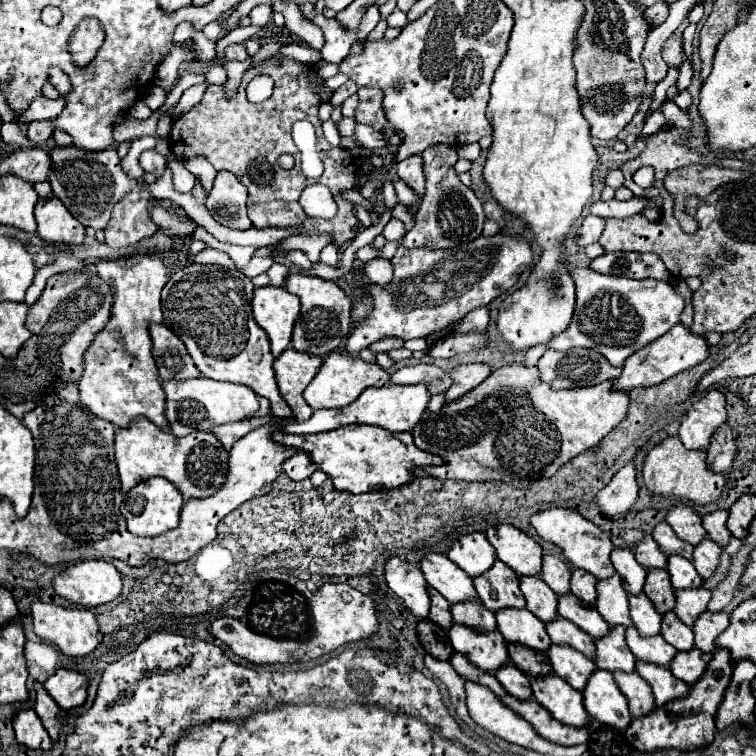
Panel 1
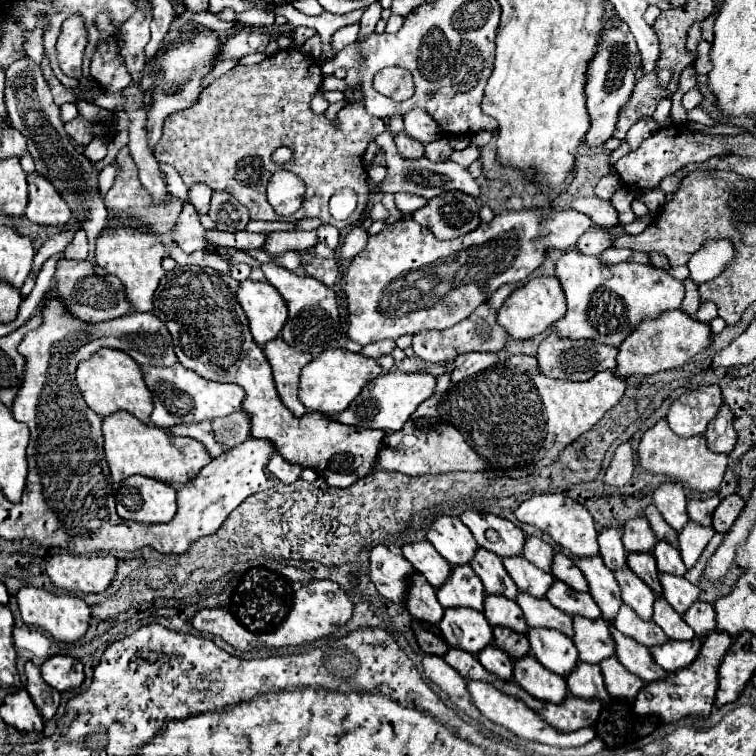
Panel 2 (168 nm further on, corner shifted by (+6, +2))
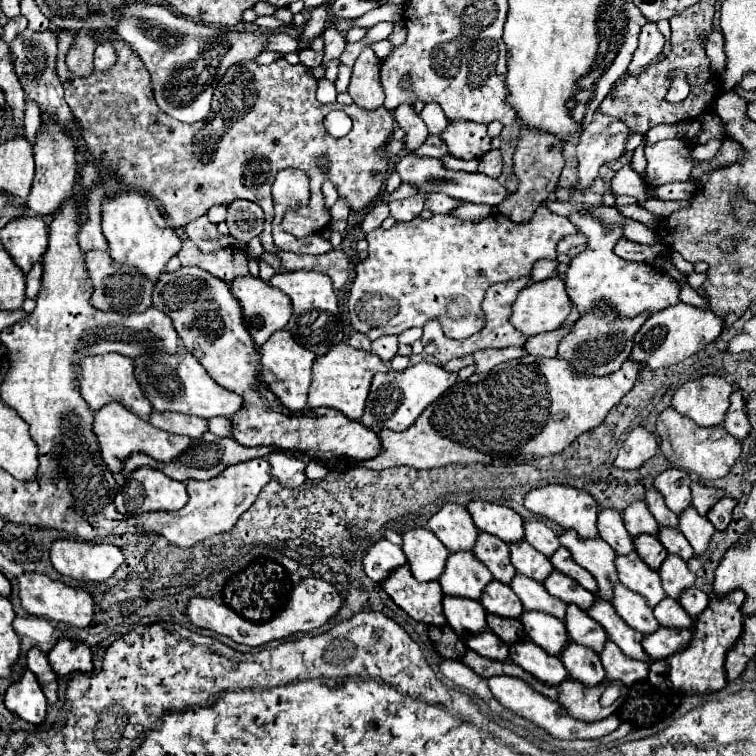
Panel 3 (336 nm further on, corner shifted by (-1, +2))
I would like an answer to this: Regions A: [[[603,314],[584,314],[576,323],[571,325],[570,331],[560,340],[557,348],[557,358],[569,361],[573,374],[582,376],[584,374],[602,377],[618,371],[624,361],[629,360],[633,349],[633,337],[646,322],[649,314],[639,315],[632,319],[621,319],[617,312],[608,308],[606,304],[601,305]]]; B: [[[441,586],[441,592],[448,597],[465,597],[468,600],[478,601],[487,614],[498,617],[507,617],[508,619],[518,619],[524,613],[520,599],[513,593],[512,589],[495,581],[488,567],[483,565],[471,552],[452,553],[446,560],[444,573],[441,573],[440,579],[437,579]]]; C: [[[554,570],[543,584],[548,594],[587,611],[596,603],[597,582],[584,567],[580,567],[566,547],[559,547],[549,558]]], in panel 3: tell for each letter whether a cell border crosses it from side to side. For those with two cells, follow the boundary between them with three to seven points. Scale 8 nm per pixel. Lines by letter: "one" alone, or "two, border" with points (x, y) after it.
A: one
B: two, border (493, 580), (483, 589), (479, 602)
C: two, border (554, 570), (567, 574), (596, 594)

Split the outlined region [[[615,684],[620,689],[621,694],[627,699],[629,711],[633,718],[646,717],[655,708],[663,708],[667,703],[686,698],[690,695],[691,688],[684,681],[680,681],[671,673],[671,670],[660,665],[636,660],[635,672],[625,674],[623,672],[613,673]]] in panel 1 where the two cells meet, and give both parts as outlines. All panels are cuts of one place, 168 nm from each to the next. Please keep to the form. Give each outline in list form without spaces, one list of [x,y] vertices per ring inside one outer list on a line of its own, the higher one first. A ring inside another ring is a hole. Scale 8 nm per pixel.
[[[636,660],[635,672],[649,683],[654,695],[656,708],[663,708],[667,703],[686,698],[691,688],[684,681],[680,681],[671,670],[660,665]]]
[[[613,673],[615,684],[627,699],[633,718],[646,717],[656,708],[654,695],[649,683],[639,673]]]

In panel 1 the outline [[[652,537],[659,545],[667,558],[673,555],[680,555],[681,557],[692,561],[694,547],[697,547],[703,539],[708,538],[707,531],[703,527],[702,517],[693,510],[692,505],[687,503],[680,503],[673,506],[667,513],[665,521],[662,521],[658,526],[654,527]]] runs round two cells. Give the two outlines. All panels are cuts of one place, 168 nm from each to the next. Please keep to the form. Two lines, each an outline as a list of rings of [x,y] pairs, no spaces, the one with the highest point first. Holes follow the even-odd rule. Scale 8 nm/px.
[[[687,503],[673,506],[667,513],[665,521],[671,525],[679,539],[690,543],[693,548],[697,547],[703,539],[708,538],[707,531],[703,527],[702,517],[699,517],[692,505],[687,505]]]
[[[662,521],[658,526],[654,527],[652,537],[659,545],[660,551],[662,551],[667,558],[673,555],[680,555],[689,561],[693,560],[693,546],[679,539],[671,525],[666,521]]]

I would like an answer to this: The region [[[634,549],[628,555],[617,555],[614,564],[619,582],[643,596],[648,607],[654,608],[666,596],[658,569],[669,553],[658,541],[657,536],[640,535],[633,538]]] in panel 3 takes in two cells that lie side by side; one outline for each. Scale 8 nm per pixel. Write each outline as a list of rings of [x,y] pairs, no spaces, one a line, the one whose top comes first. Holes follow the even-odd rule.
[[[640,535],[636,538],[633,538],[634,549],[636,553],[640,556],[640,559],[653,569],[658,572],[662,563],[669,553],[666,552],[663,545],[658,541],[657,536],[653,535]]]
[[[636,551],[628,555],[617,555],[614,564],[619,582],[630,591],[643,596],[648,607],[654,608],[659,601],[667,597],[658,572],[650,569]]]

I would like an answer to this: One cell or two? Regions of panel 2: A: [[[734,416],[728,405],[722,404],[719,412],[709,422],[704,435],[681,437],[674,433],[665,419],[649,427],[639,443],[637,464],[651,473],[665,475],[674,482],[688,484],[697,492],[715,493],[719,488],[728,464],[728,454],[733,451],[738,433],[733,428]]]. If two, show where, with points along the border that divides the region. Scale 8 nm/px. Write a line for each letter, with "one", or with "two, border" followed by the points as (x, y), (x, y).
A: two, border (704, 435), (706, 444), (710, 448), (727, 454)

